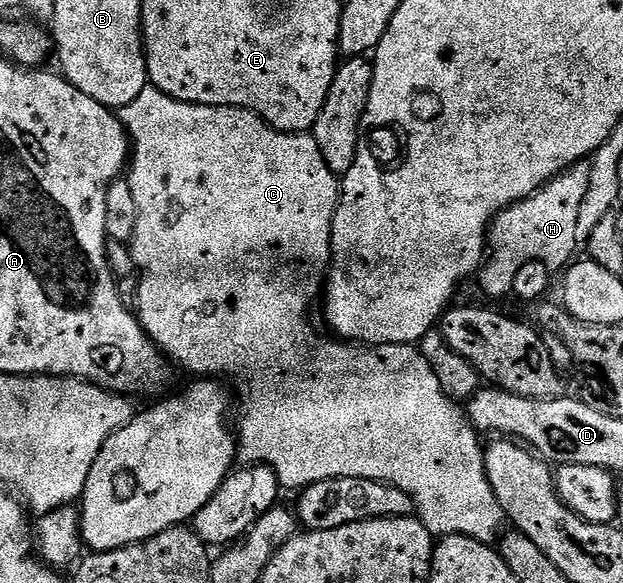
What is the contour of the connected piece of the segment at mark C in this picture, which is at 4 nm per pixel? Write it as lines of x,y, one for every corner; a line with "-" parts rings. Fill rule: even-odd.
146,85
143,93
139,93
135,101
131,101
131,105
120,108
119,118
131,140
131,166
128,168
127,178
131,193
135,193
135,206
139,209
139,225
136,226
131,244
133,260
137,263
139,272
135,296
136,314
142,327
162,352
173,361
185,359
185,367
193,377
230,375
237,382
237,391
241,394
240,462
245,465
272,467
285,489
304,489
313,483
335,477
359,477
387,483
390,487
403,489
403,493
413,498
416,518
420,519
421,524
434,537
467,535
480,543
492,544
502,530
503,516
499,501
487,481
483,443
477,440
478,432
469,422
462,404
445,392
420,349
407,343
383,345
374,349
368,345
350,345
345,341
336,341
337,343
326,345
325,359
305,359
302,363
289,363
289,351
300,349
301,338
305,335
305,318
308,317
313,302
316,299
318,302
327,279
333,245
333,218
337,212
337,202
341,200
338,176
333,174
327,161
323,161
323,153
312,134
276,131
254,111
244,111
242,107
208,107
198,103
184,103
152,85

